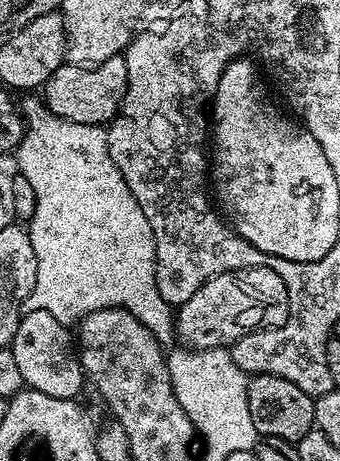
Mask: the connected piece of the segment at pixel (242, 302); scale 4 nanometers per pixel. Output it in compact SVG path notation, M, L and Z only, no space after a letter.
M265 266L260 268L241 268L214 276L200 290L188 298L188 302L177 305L174 318L174 330L179 340L191 350L208 350L209 348L229 349L240 338L250 332L278 328L290 317L290 295L286 289L284 278L276 274L276 270Z

